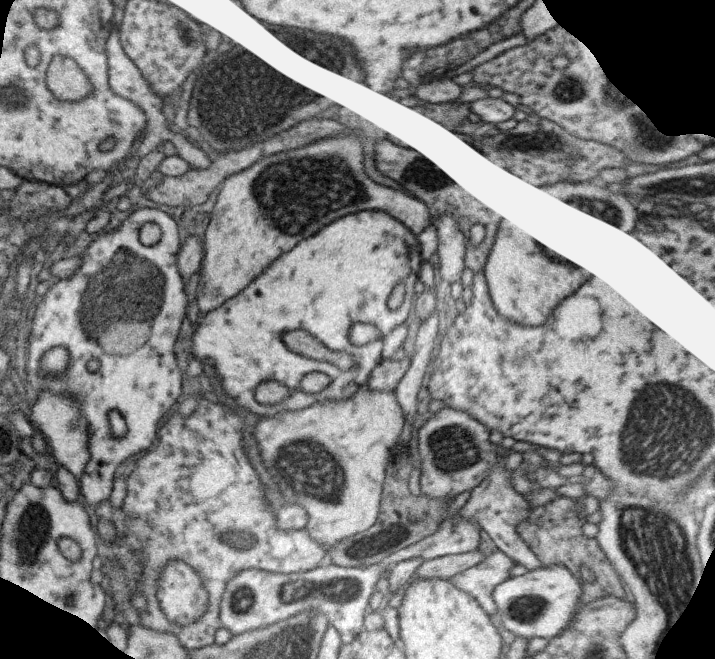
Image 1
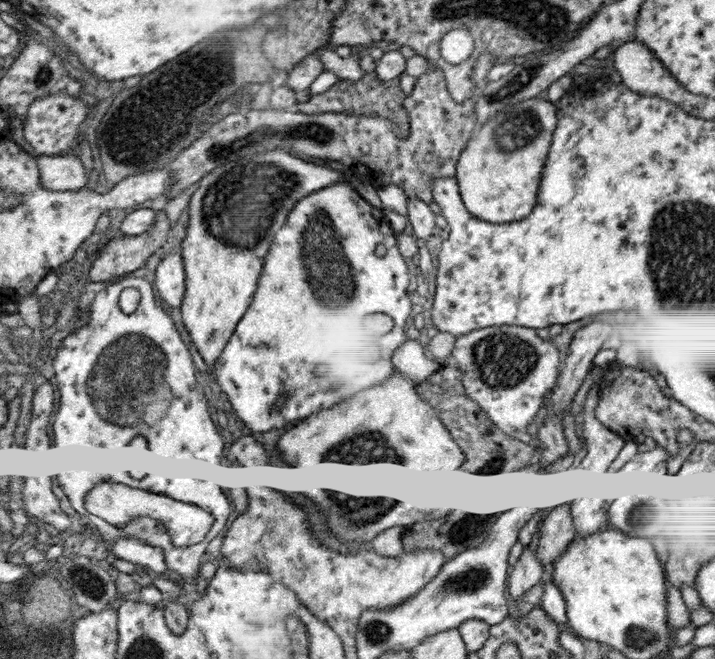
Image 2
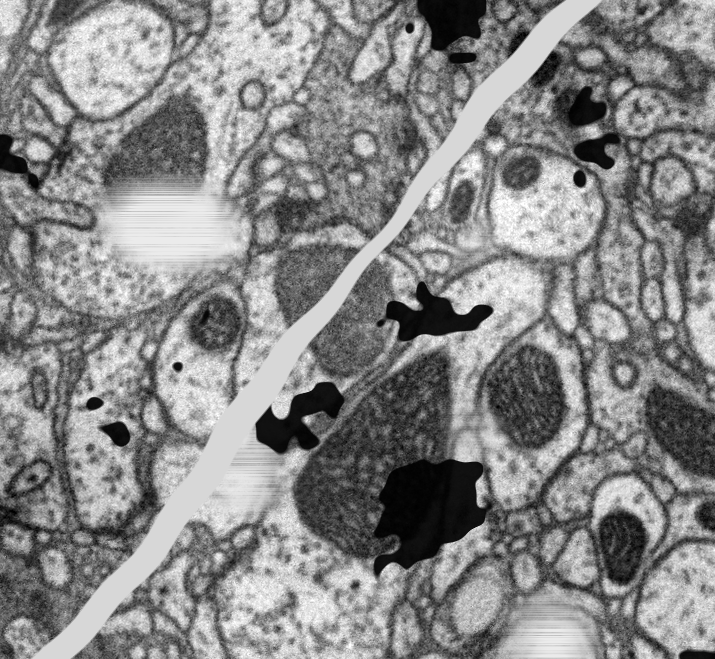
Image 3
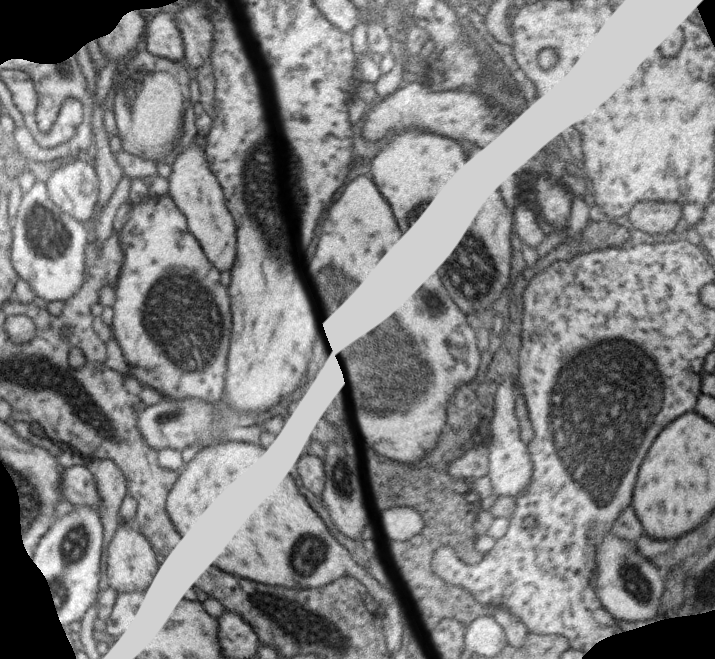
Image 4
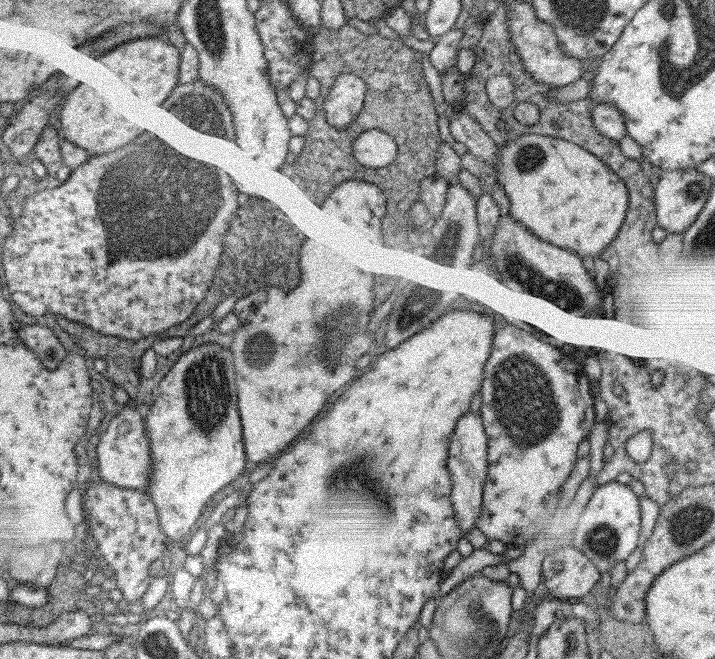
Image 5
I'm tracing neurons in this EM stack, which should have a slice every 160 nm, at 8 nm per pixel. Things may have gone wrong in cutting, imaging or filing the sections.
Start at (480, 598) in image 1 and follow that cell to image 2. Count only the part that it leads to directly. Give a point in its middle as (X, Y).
(587, 512)

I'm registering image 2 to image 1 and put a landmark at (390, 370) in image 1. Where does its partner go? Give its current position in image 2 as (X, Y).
(406, 319)

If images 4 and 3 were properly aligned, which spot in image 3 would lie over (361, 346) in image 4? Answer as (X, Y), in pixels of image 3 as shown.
(354, 327)

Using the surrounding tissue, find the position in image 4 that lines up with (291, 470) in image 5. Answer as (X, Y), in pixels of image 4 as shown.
(317, 181)

